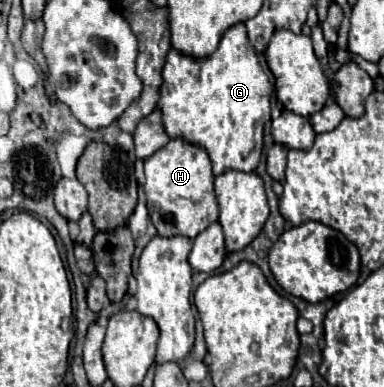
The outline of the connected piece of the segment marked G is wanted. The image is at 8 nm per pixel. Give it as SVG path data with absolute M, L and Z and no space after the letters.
M242 22L228 28L216 48L216 52L204 60L196 60L192 56L180 54L178 50L172 48L166 58L162 78L164 78L164 84L160 88L158 108L162 110L164 128L170 138L184 138L192 144L206 148L216 176L226 170L242 170L242 172L256 170L260 156L262 156L262 146L264 146L262 114L270 112L270 96L272 96L274 88L268 80L268 74L260 66L254 46L250 46L250 42L248 42L246 26Z

